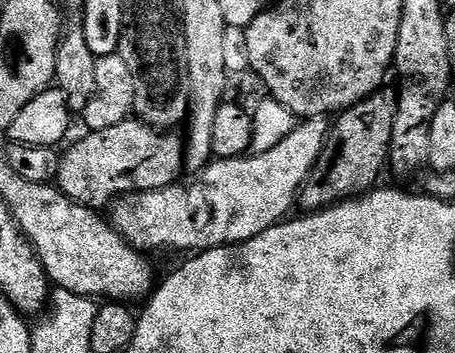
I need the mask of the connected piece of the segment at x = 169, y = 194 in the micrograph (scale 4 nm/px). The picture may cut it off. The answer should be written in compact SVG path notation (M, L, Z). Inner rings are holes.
M312 117L296 124L291 134L268 152L213 160L195 176L197 179L190 187L176 183L168 188L123 194L111 204L108 214L111 225L131 246L143 251L164 247L195 253L220 245L241 244L279 224L289 214L302 191L302 184L310 178L314 164L320 159L327 132L327 118Z

